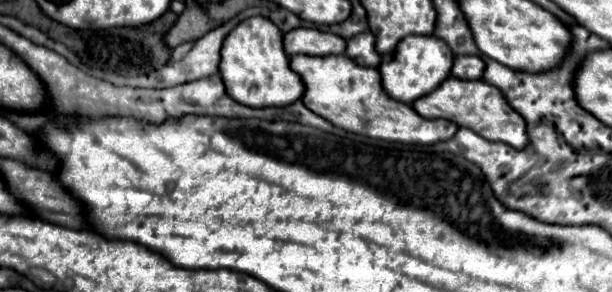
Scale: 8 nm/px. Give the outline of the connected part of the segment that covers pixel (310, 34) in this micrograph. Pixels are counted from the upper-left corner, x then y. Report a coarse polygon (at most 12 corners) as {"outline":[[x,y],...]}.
{"outline":[[318,29],[284,33],[286,55],[340,55],[346,41]]}

